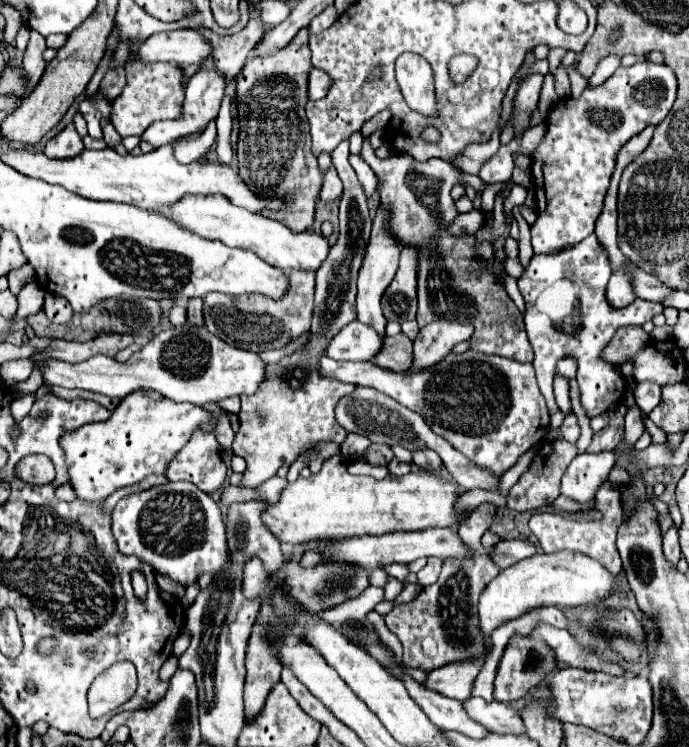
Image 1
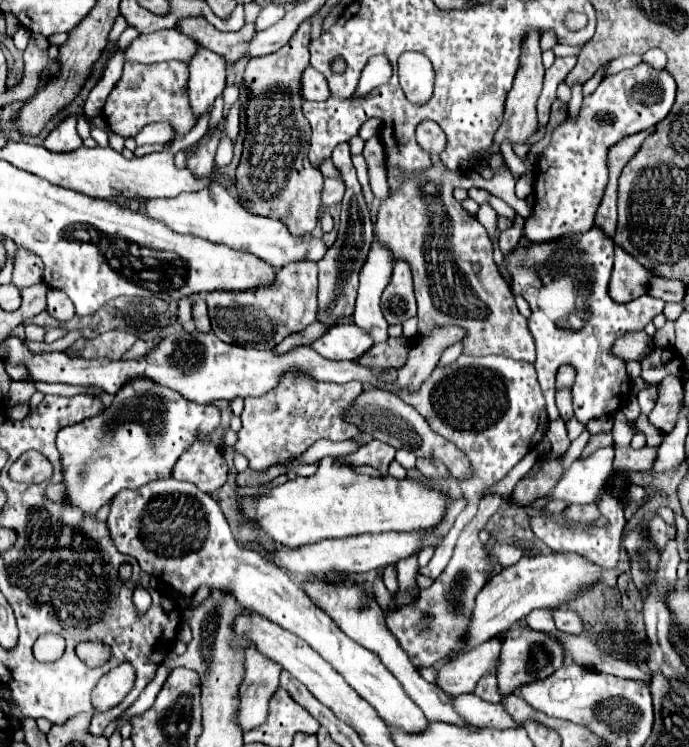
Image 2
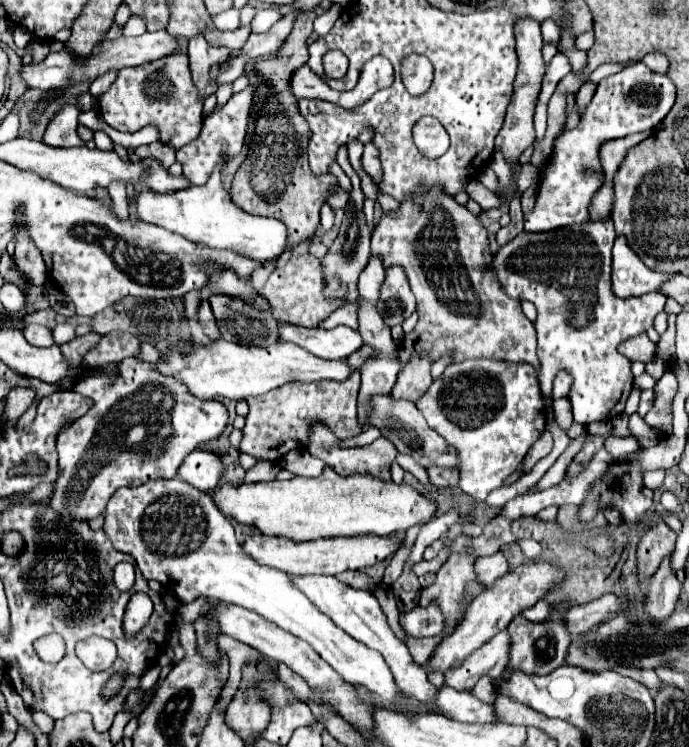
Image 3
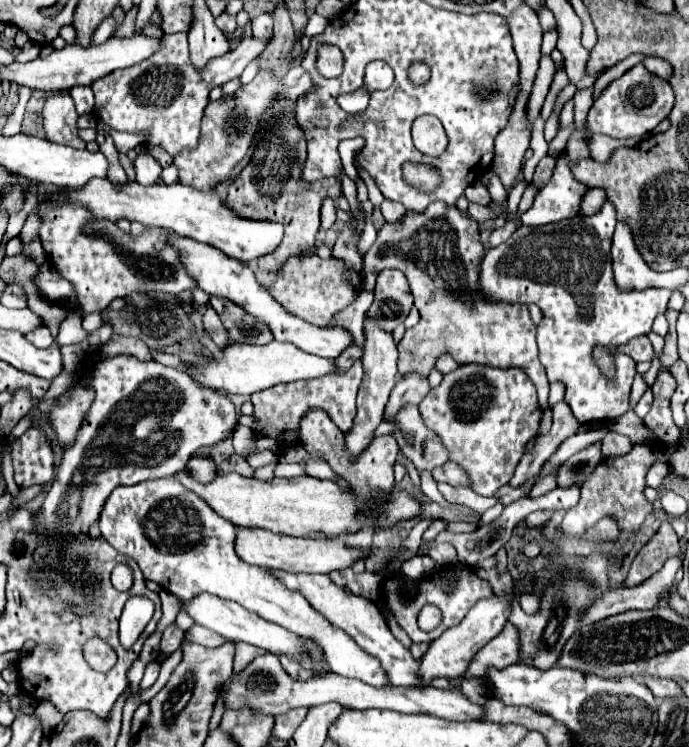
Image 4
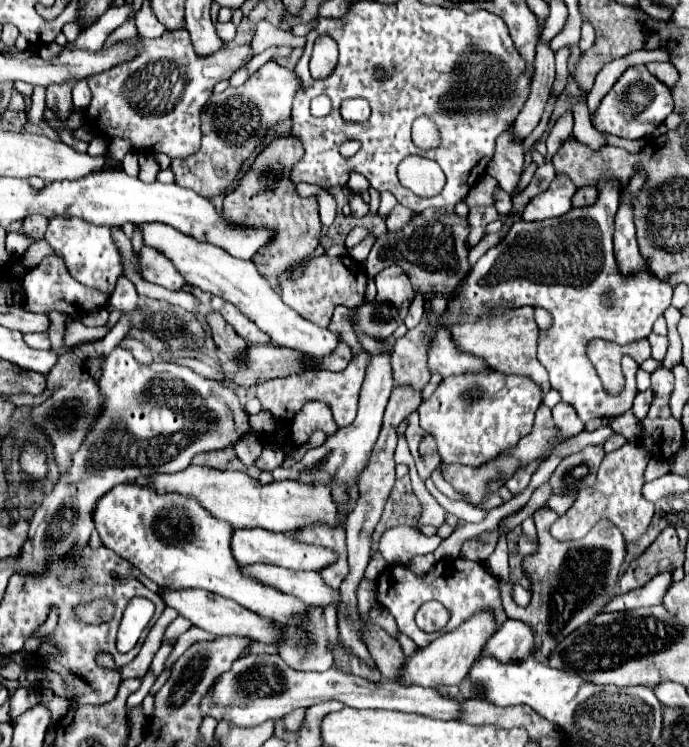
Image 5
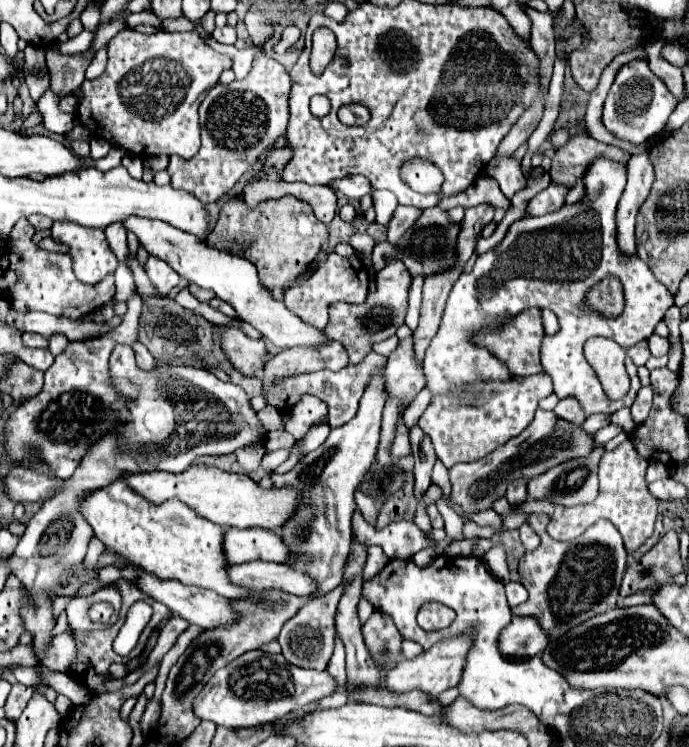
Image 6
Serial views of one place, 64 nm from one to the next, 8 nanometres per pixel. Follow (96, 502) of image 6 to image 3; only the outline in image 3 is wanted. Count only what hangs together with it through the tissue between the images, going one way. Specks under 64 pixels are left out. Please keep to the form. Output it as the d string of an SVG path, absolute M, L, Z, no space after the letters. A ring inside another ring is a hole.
M170 478L150 480L138 488L116 490L106 506L104 530L116 550L134 556L146 580L158 580L162 586L168 586L182 604L198 596L208 596L252 610L306 640L346 682L366 688L376 708L408 714L410 718L422 714L422 710L402 702L402 692L396 688L394 676L380 652L366 648L332 624L332 620L292 584L286 572L256 564L244 554L236 542L232 524L216 508L214 500L192 484Z

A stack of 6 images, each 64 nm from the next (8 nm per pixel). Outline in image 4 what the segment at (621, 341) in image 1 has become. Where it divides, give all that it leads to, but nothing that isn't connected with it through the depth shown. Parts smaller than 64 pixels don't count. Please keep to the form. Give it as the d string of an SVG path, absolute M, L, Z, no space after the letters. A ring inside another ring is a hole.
M648 336L634 338L634 340L630 340L628 344L620 346L618 350L620 350L622 354L628 354L634 362L646 362L646 360L652 360L652 358L654 358L654 350L652 350L652 344L650 344Z

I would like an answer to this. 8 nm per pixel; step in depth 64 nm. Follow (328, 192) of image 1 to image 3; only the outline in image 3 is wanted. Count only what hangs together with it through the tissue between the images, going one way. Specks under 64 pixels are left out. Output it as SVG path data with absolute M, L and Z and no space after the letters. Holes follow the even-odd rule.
M339 187L334 193L332 193L326 200L326 202L333 209L345 208L348 203L348 193Z

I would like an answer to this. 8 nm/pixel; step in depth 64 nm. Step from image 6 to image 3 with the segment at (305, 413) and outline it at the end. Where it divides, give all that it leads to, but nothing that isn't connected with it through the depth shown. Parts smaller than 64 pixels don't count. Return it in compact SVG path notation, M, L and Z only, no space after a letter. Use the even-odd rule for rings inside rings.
M316 424L312 428L312 434L310 434L310 442L308 442L308 452L320 460L324 460L328 466L336 468L336 472L348 476L348 474L368 474L368 476L376 476L380 480L390 480L390 464L394 462L398 450L394 448L394 444L386 438L378 438L374 440L372 444L368 446L362 446L362 448L340 448L338 446L340 440L326 428L326 426L320 426Z

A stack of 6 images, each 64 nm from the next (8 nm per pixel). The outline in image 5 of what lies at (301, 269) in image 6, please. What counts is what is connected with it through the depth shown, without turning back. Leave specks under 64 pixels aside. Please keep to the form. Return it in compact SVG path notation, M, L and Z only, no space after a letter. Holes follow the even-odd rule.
M292 132L280 134L264 146L264 150L252 162L250 170L234 188L234 192L228 192L224 198L226 220L246 226L270 226L278 230L278 236L272 240L272 244L262 248L252 260L264 278L278 278L280 274L288 272L288 268L298 266L300 258L304 258L306 252L312 254L318 246L318 236L322 228L318 218L318 202L316 198L300 198L294 182L290 180L290 170L302 158L302 154L304 146L300 144L300 140L296 140L296 136L292 136Z

